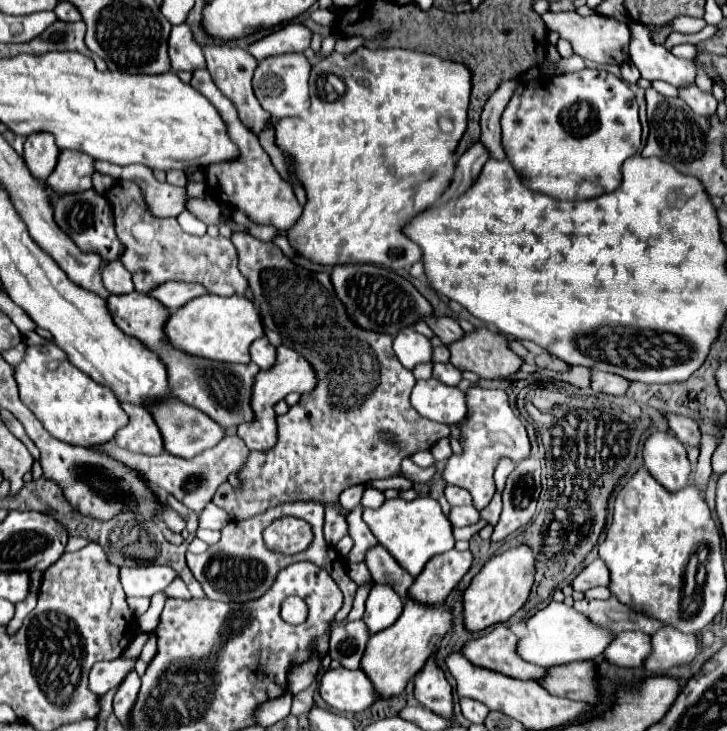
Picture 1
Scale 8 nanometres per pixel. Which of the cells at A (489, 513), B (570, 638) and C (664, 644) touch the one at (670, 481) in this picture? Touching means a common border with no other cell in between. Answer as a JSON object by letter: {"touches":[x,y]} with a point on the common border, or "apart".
{"A":"apart","B":"apart","C":"apart"}

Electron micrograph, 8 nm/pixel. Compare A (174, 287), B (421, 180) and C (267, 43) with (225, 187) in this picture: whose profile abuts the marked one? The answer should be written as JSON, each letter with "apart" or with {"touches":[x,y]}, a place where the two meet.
{"A":"apart","B":{"touches":[296,219]},"C":"apart"}

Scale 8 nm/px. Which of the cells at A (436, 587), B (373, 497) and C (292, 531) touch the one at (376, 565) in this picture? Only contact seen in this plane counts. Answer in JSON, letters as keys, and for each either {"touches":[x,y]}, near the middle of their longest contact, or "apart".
{"A":{"touches":[409,588]},"B":"apart","C":"apart"}

